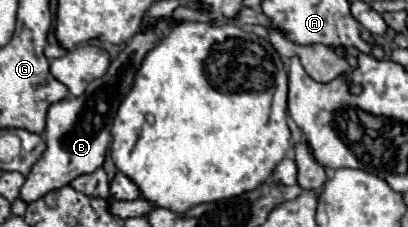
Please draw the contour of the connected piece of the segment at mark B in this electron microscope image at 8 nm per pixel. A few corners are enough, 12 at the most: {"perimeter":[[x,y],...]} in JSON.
{"perimeter":[[159,22],[83,96],[49,108],[45,148],[21,188],[35,202],[103,166],[117,108]]}

